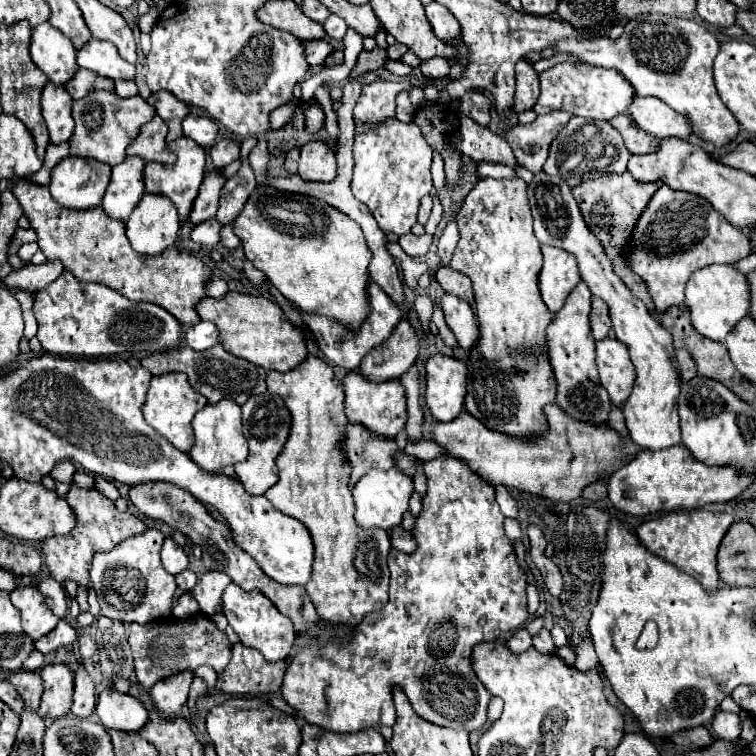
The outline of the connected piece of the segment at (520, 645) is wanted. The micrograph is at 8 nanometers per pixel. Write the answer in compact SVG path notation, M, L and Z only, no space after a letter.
M517 629L513 635L511 635L511 639L507 641L507 647L513 651L513 653L523 653L523 651L527 651L529 647L531 647L531 635L527 633L527 629Z

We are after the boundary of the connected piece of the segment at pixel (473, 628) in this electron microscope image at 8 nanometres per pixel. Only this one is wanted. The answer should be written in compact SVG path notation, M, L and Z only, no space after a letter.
M449 455L425 461L423 469L427 475L427 493L413 529L419 547L413 553L391 549L387 559L391 571L389 603L369 613L349 641L329 637L303 647L287 667L281 694L297 711L299 719L335 733L355 733L369 725L375 729L383 725L391 727L395 723L391 689L401 685L411 707L433 725L475 731L487 721L491 695L471 669L471 649L481 641L503 637L529 619L525 597L527 577L519 567L511 539L503 531L505 517L495 501L495 489L483 483L465 461L461 463Z

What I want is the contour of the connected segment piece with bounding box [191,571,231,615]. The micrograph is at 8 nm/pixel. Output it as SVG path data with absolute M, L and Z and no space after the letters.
M209 571L205 573L197 585L191 589L191 595L195 597L195 601L199 603L201 611L207 615L215 613L215 607L221 603L221 595L223 589L231 583L231 579L225 573L217 573L217 571Z

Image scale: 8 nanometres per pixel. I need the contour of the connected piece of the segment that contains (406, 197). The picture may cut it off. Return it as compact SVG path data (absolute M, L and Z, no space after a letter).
M387 119L373 131L355 135L353 155L353 195L371 209L373 217L385 233L409 233L417 223L417 211L423 195L431 193L433 189L429 171L433 163L433 149L421 135L421 129L415 123Z

